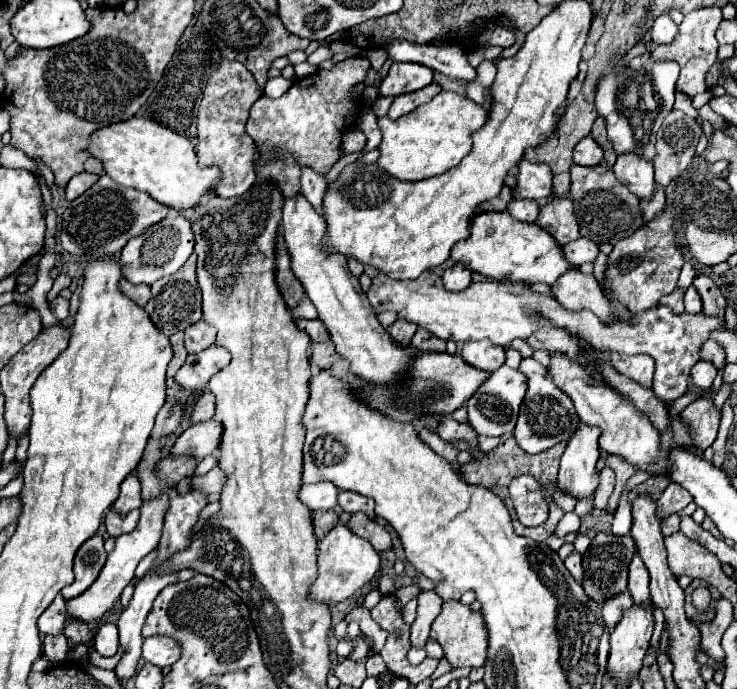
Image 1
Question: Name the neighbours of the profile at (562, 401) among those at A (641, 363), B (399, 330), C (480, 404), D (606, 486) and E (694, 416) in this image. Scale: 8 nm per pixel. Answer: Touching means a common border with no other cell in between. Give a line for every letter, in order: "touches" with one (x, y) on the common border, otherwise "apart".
A: apart
B: apart
C: touches (523, 397)
D: apart
E: apart

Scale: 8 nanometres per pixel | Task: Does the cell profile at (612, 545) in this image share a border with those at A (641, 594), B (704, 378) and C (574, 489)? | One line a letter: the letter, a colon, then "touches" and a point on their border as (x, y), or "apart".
A: touches (628, 569)
B: apart
C: apart

